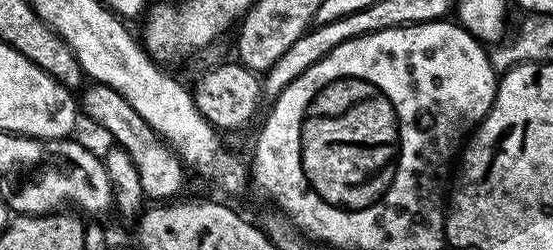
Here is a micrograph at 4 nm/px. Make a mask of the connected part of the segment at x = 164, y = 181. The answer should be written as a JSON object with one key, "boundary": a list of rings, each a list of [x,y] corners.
{"boundary":[[[102,82],[88,83],[79,96],[79,110],[97,125],[101,126],[107,133],[111,134],[120,149],[128,152],[132,163],[139,172],[139,182],[148,199],[163,202],[174,199],[180,192],[184,182],[186,167],[170,145],[167,145],[160,135],[151,128],[143,116],[135,111],[123,96],[119,95],[109,85]]]}

